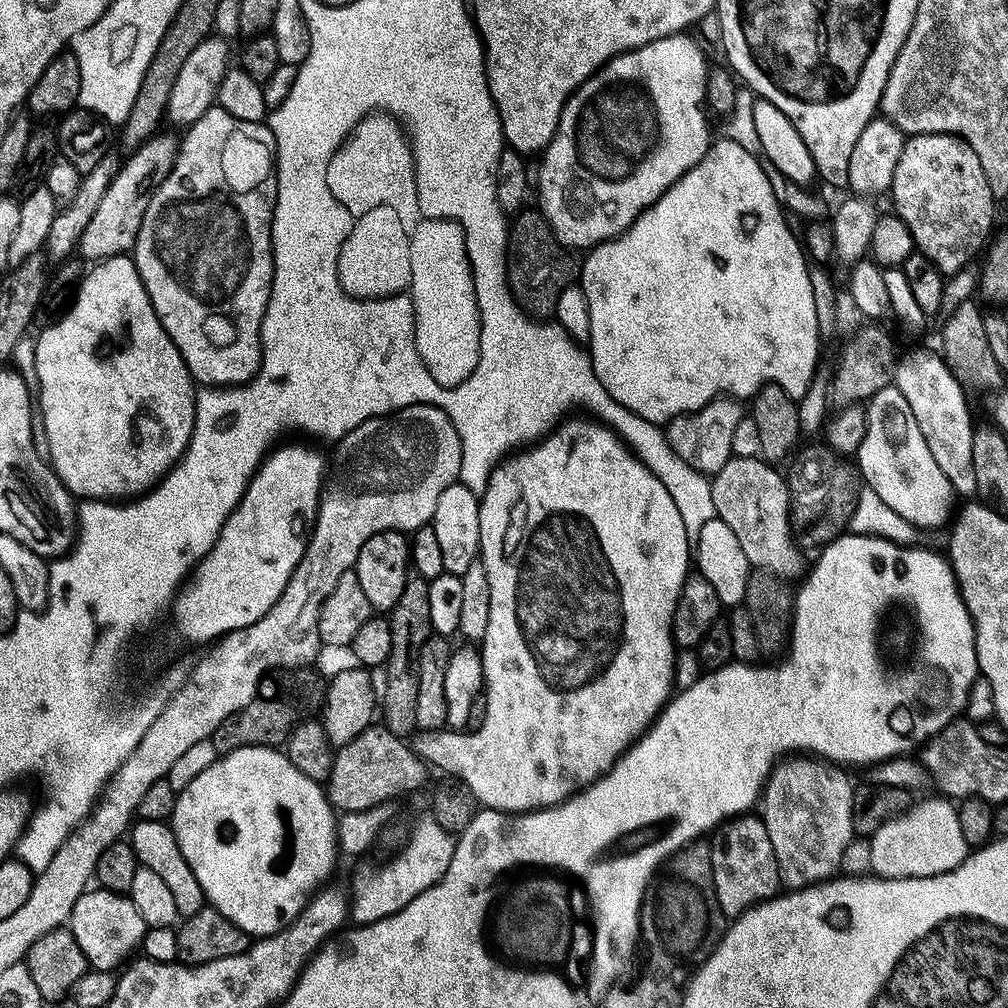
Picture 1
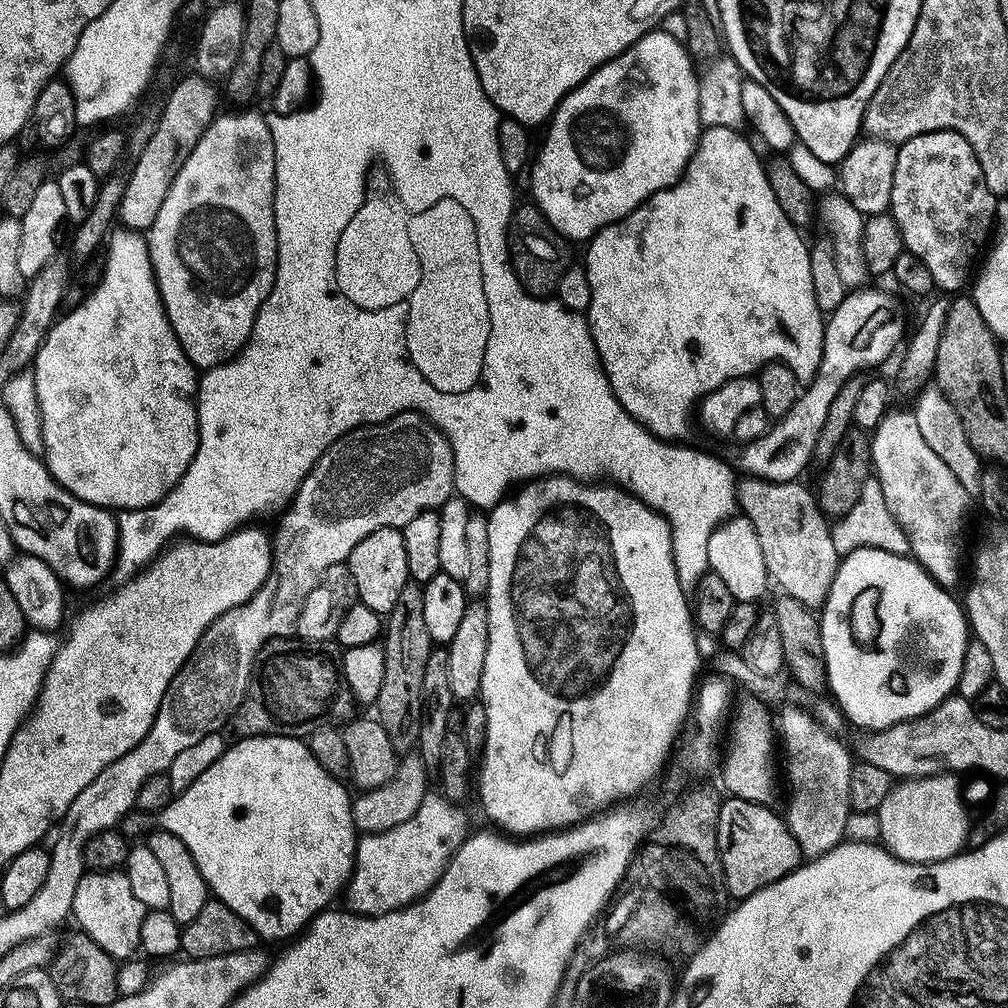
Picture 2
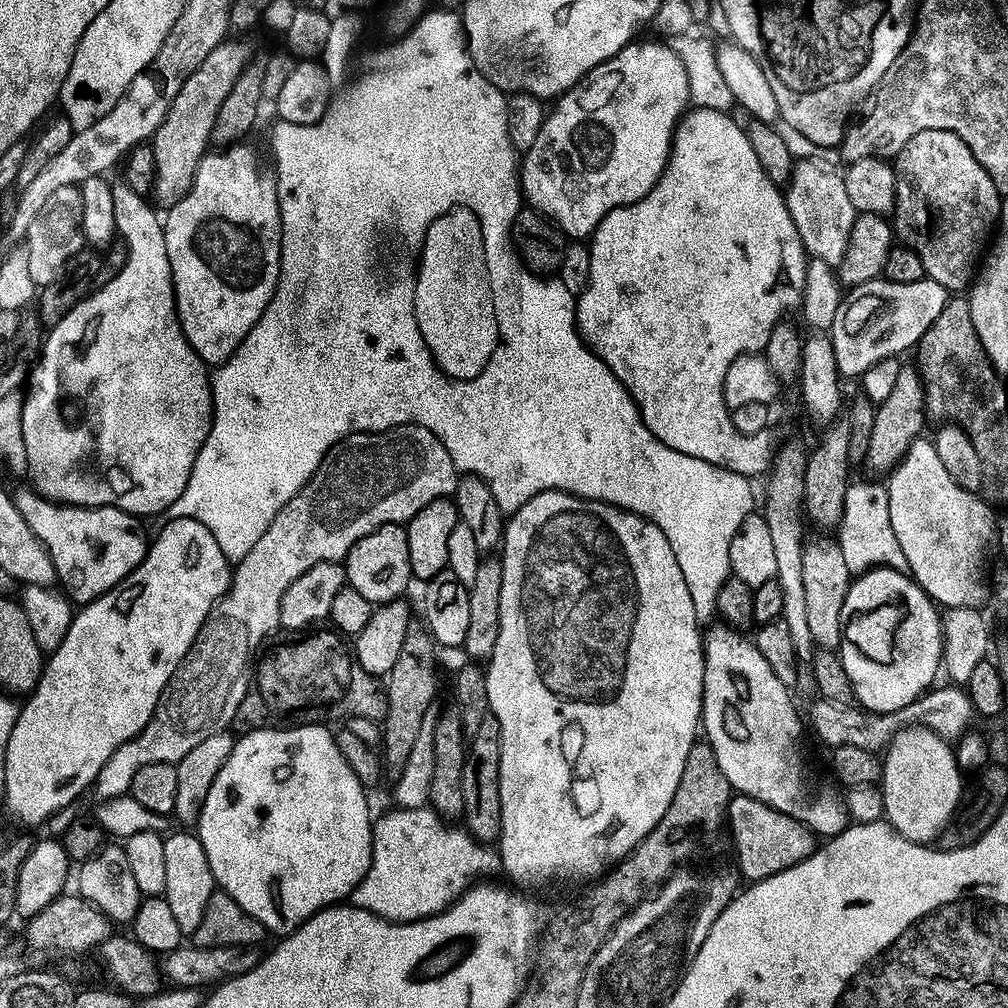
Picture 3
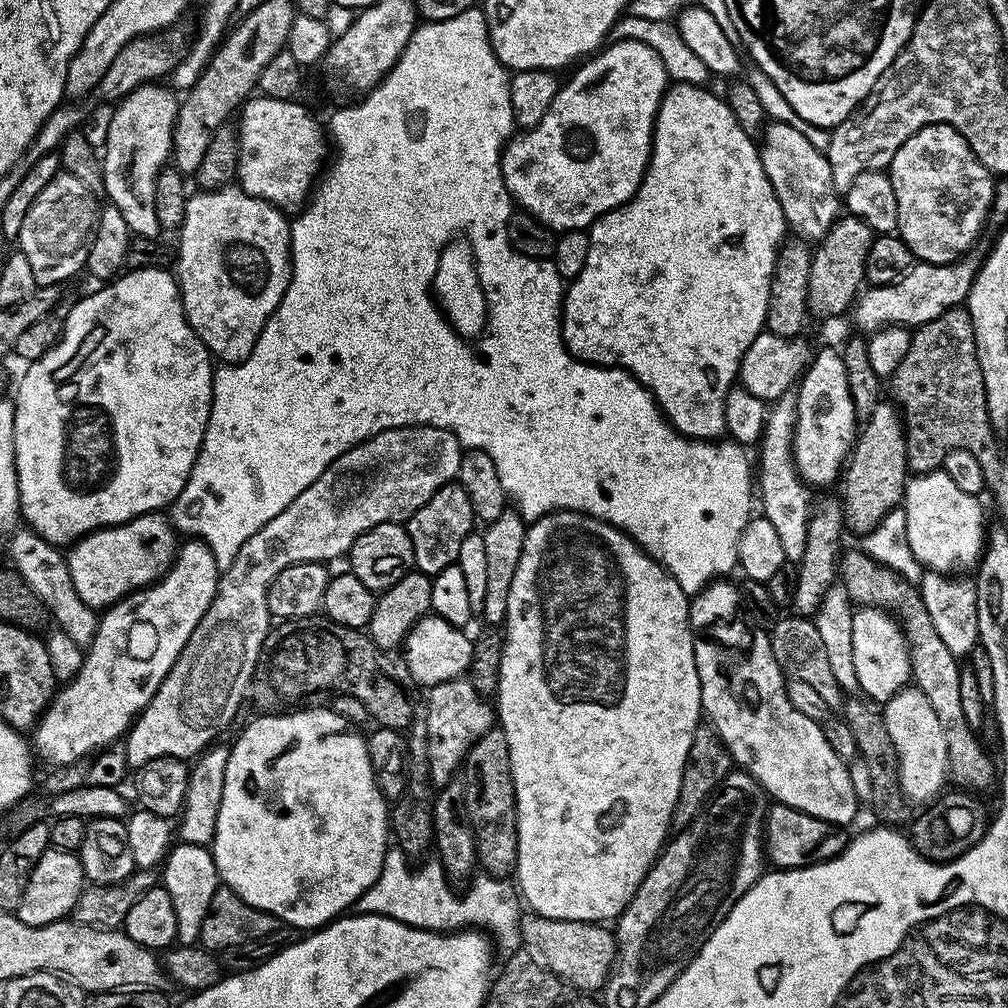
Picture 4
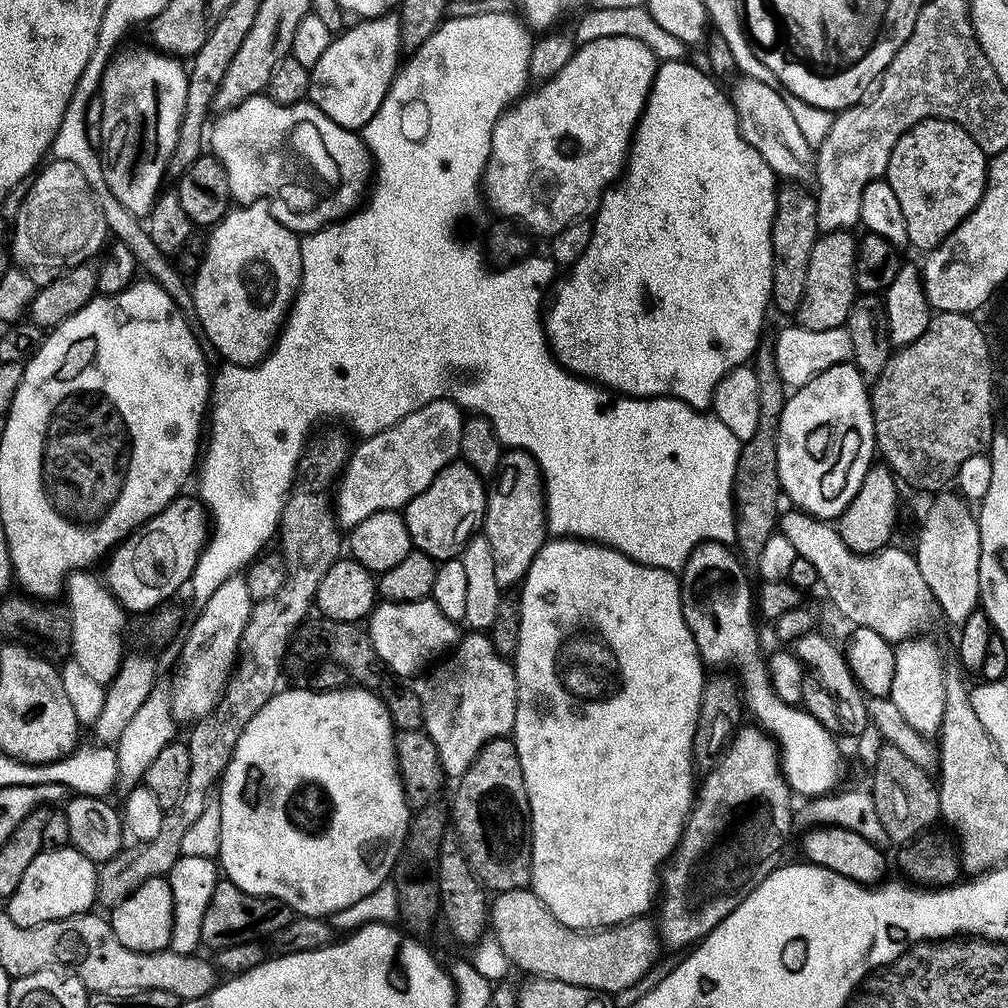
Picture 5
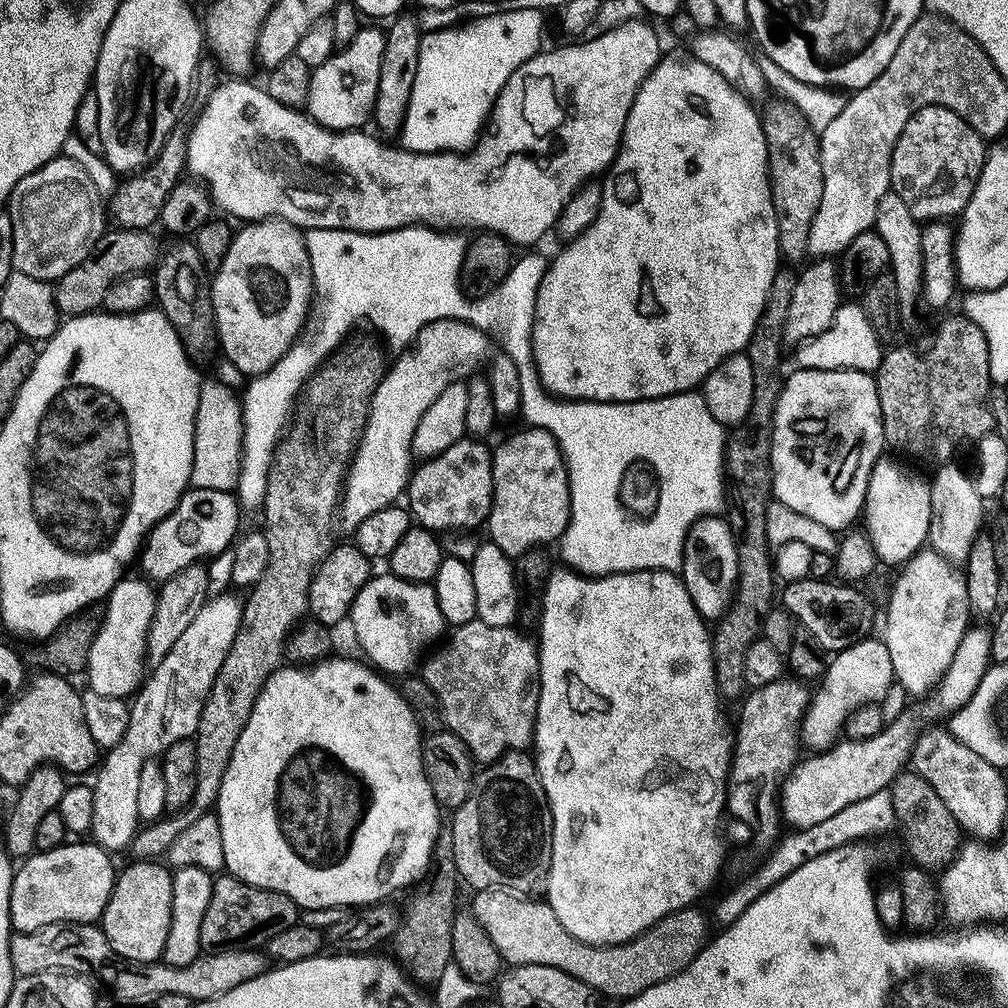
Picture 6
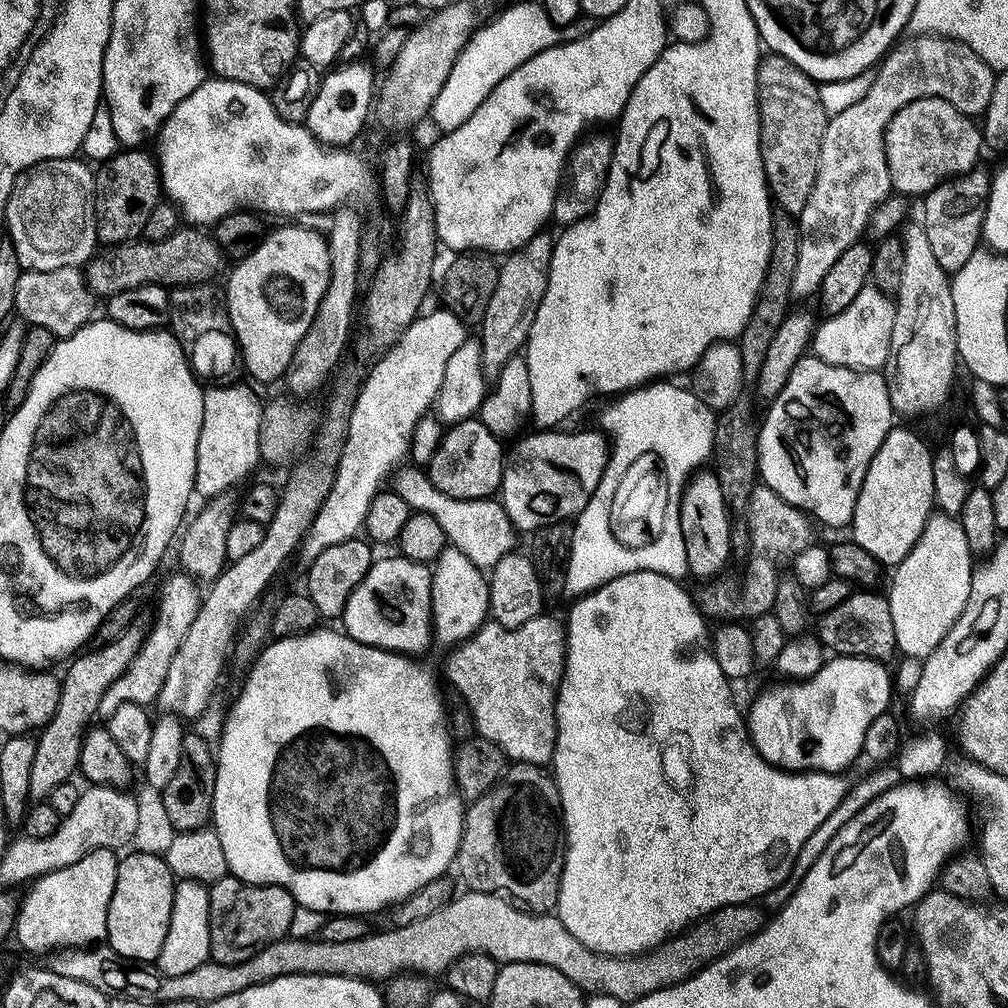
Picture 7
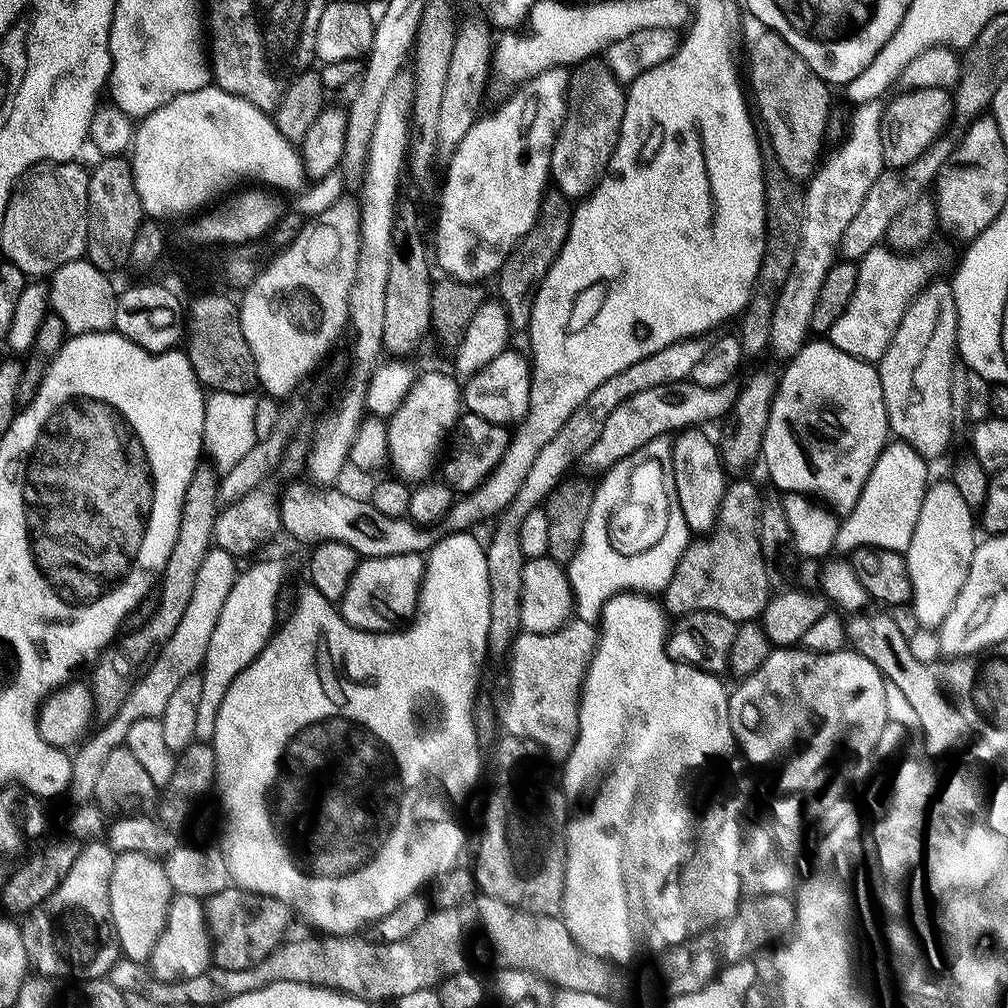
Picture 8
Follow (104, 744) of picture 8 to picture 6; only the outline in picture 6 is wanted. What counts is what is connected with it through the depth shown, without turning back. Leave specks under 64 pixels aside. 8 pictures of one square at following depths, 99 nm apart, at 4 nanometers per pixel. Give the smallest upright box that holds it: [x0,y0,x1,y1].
[87,578,157,697]

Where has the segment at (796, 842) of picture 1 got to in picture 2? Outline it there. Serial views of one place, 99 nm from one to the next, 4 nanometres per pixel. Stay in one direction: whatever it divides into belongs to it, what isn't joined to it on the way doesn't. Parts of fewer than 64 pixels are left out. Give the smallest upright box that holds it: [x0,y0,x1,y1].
[778,710,854,858]

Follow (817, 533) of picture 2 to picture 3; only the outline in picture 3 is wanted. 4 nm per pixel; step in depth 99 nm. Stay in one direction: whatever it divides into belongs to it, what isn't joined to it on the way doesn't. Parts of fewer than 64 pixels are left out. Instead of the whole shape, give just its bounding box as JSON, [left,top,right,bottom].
[803,538,852,649]

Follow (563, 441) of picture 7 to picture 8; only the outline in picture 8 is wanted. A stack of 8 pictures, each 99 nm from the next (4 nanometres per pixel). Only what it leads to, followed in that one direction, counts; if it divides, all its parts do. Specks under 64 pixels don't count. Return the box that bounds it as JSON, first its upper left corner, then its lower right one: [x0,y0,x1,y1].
[582,378,737,474]

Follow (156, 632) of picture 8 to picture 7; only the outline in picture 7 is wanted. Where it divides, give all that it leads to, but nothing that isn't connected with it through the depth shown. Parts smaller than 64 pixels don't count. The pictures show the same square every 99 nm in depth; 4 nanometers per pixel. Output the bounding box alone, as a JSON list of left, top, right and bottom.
[27,626,145,801]

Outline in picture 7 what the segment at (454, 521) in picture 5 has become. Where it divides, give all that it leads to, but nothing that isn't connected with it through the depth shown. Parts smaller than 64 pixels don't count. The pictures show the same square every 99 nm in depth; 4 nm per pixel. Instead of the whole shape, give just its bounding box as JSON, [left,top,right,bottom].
[426,418,506,500]

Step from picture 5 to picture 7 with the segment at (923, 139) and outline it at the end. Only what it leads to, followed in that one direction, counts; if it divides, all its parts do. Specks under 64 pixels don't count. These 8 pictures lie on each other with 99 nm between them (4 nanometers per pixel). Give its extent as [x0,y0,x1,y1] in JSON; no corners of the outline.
[884,96,985,198]

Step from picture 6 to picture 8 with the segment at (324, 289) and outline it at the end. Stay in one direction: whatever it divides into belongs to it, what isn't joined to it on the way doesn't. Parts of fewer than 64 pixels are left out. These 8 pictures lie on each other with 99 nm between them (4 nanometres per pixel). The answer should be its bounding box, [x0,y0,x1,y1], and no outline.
[566,438,690,621]

